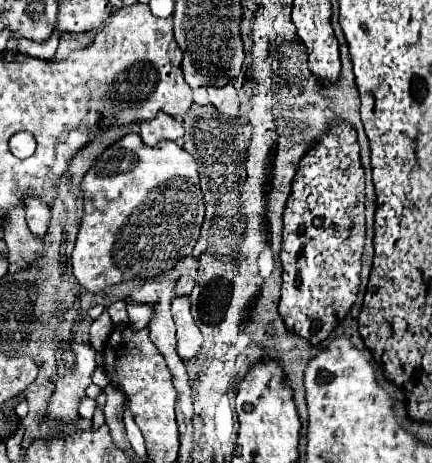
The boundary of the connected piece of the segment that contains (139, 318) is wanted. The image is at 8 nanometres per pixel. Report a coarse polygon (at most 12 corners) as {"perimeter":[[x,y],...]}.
{"perimeter":[[126,302],[130,324],[148,326],[154,306]]}

